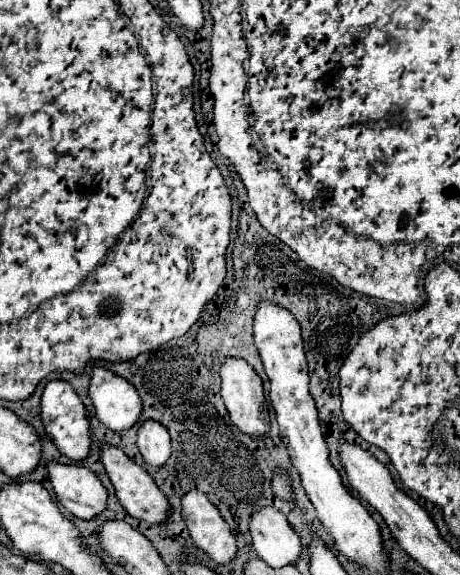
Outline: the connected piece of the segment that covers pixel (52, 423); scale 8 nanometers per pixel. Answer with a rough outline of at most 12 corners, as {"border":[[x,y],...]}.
{"border":[[49,381],[45,433],[73,461],[89,455],[87,411],[71,383]]}

